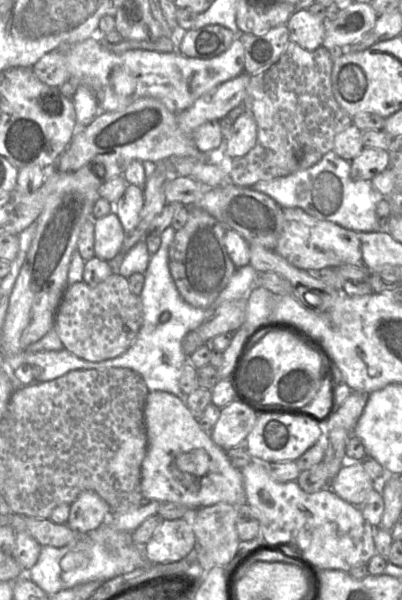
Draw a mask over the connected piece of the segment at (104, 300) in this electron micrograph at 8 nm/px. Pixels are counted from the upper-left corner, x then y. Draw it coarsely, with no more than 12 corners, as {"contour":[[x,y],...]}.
{"contour":[[117,273],[68,286],[54,330],[89,362],[134,343],[143,306]]}

